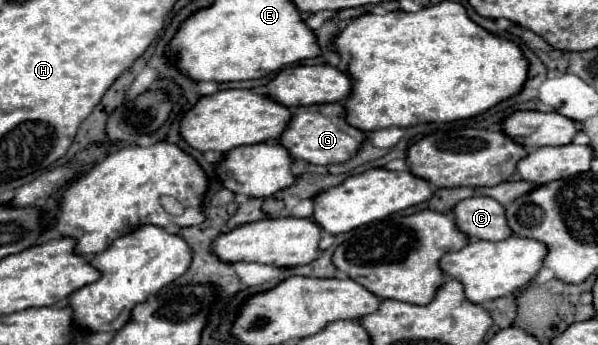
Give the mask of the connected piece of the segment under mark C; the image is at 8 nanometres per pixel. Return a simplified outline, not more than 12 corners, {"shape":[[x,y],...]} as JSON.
{"shape":[[486,196],[462,199],[454,223],[468,239],[512,235],[504,207]]}

